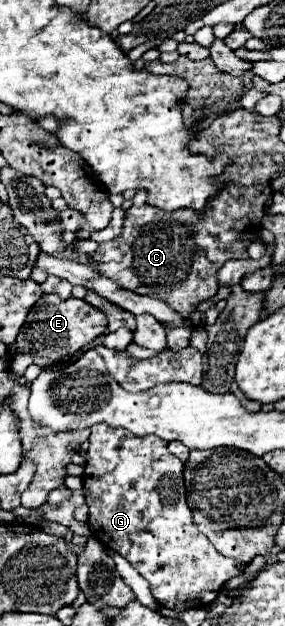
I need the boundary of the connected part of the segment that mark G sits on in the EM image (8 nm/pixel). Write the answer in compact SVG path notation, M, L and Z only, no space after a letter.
M97 424L91 428L91 446L87 450L87 466L83 474L85 500L89 506L89 528L93 536L109 550L121 554L149 584L153 598L171 610L207 608L233 576L241 576L245 566L239 560L221 556L205 534L193 524L187 506L187 490L183 482L183 462L167 450L167 442L157 436L135 436L125 428Z

